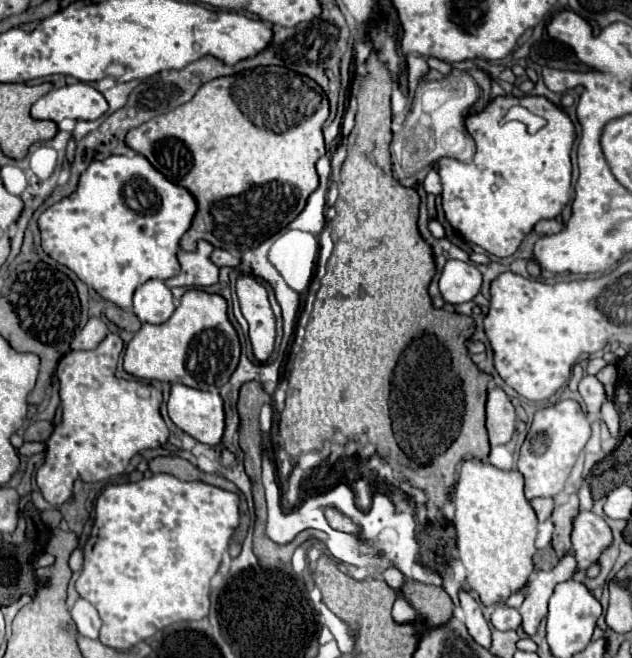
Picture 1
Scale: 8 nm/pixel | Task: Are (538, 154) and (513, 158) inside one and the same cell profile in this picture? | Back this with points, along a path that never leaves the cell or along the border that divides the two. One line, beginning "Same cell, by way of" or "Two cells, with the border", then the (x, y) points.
Same cell, by way of (524, 154)

